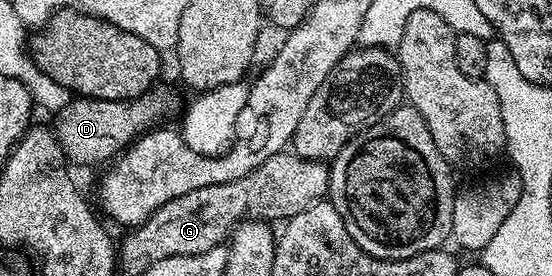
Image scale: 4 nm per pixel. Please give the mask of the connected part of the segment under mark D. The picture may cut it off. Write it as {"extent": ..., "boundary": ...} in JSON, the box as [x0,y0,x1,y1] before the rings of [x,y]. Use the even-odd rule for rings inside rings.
{"extent":[53,86,179,165],"boundary":[[[156,86],[141,94],[136,100],[92,100],[90,98],[75,98],[66,104],[57,114],[59,120],[53,124],[55,137],[63,148],[63,155],[72,165],[75,164],[103,164],[106,160],[114,161],[132,142],[139,139],[144,133],[152,131],[162,125],[179,108],[179,100],[171,88]]]}

